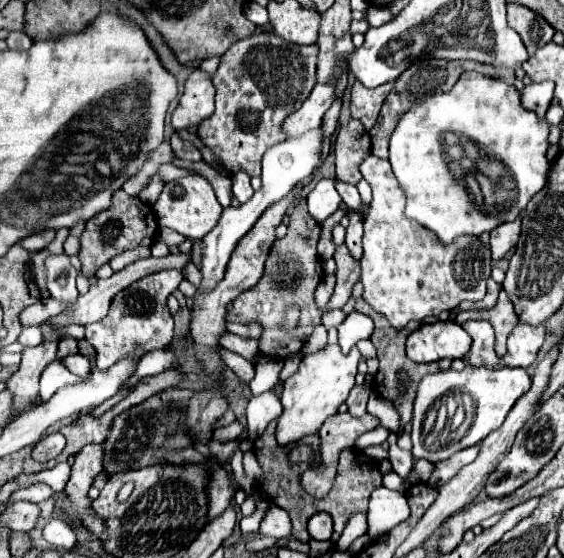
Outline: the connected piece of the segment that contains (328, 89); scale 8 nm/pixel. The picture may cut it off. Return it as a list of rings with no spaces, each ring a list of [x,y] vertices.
[[[336,79],[332,83],[316,83],[304,105],[284,121],[286,137],[296,137],[314,127],[320,127],[324,113],[332,105],[332,99],[336,99],[334,83]]]

